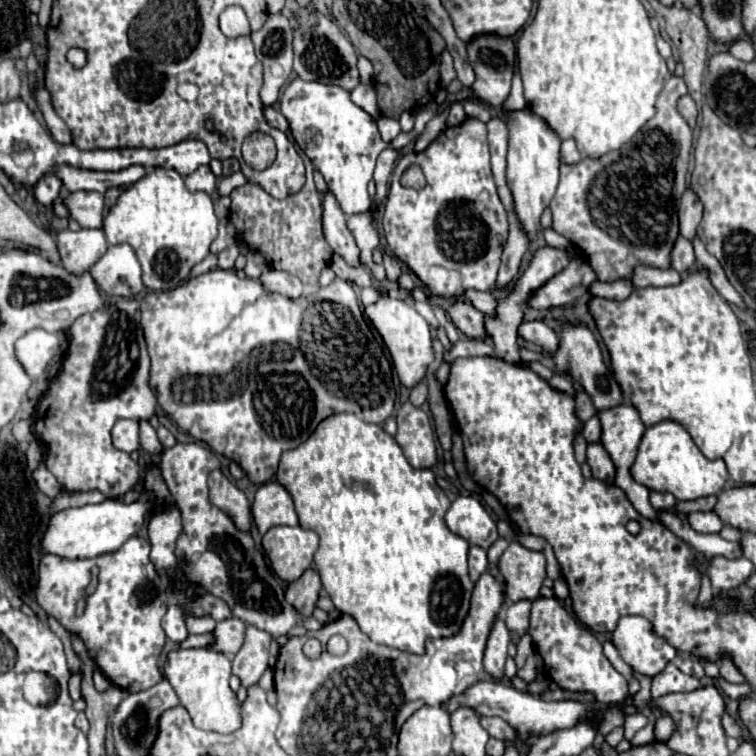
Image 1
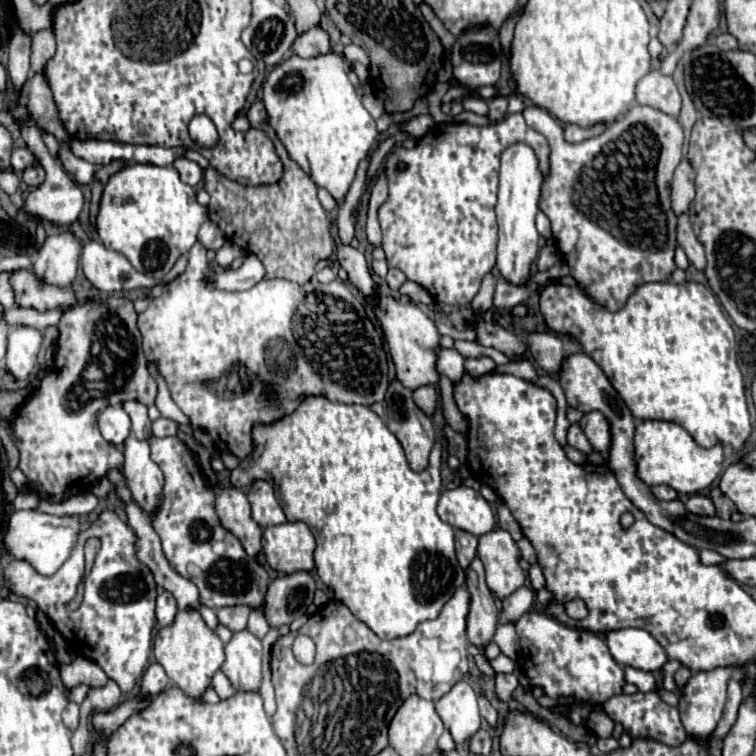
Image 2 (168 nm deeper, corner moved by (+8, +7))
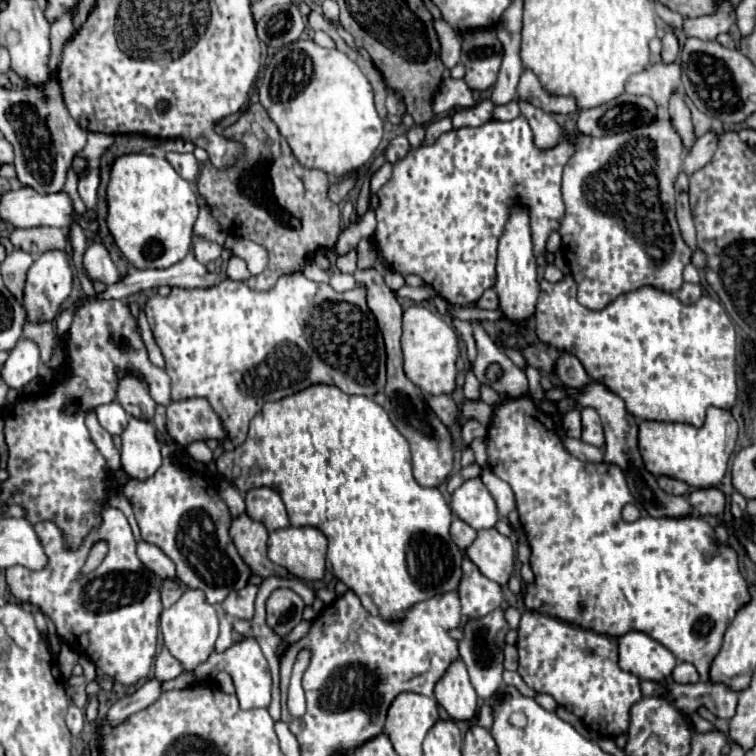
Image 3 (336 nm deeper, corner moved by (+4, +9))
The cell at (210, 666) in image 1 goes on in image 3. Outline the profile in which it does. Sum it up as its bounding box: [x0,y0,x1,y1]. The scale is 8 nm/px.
[160,589,218,671]

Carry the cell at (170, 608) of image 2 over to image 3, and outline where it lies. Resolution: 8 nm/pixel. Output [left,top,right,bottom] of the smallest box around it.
[162,579,182,609]

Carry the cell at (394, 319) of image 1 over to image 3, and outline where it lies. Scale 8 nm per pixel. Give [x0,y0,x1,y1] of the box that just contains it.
[402,305,458,395]

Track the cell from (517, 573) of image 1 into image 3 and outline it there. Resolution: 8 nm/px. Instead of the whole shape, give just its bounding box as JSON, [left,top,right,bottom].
[464,529,514,585]

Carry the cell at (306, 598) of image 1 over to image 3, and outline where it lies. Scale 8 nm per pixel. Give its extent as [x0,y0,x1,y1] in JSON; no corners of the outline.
[266,589,304,637]

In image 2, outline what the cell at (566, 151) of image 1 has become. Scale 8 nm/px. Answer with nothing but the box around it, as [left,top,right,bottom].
[564,125,604,143]

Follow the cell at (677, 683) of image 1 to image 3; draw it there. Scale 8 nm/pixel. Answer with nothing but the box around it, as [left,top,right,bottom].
[672,663,698,683]

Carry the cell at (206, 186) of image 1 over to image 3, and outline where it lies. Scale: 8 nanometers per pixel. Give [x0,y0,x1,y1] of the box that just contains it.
[166,153,198,181]

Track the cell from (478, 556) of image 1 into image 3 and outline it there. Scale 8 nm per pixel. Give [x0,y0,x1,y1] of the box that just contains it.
[450,517,476,551]

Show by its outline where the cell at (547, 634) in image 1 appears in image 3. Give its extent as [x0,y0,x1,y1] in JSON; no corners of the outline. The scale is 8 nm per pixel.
[516,611,642,739]

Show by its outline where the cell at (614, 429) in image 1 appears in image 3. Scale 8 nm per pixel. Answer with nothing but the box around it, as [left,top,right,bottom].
[582,407,604,447]

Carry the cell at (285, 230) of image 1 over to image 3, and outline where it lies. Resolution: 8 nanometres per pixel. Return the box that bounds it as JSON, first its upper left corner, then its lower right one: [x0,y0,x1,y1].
[196,103,340,291]

